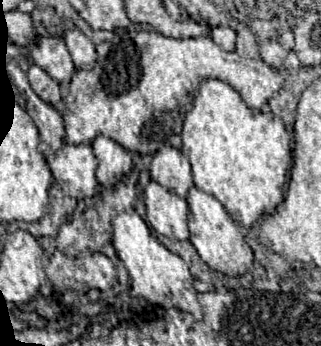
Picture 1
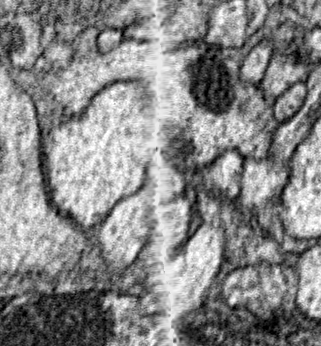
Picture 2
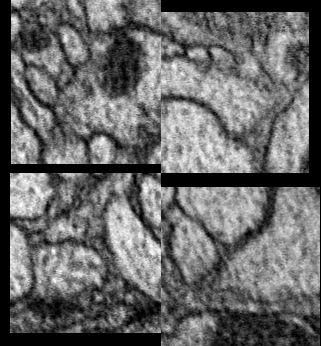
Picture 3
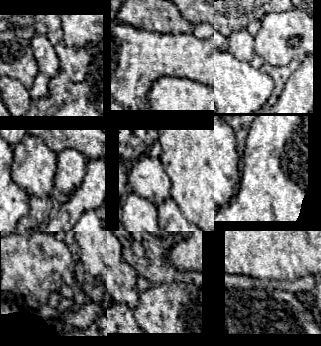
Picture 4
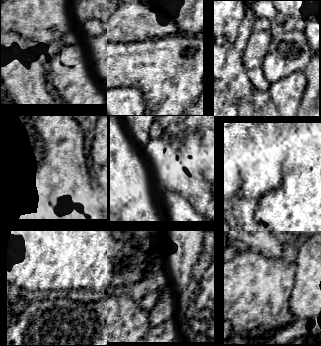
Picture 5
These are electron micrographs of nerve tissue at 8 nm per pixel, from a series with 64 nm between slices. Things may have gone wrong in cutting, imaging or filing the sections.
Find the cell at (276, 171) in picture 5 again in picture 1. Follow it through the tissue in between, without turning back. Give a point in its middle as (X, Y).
(75, 168)

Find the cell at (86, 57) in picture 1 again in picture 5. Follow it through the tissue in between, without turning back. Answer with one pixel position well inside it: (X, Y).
(258, 42)

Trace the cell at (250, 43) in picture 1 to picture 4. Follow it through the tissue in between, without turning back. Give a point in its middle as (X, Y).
(214, 38)

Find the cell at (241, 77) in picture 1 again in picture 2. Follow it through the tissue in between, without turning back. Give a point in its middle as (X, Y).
(197, 107)

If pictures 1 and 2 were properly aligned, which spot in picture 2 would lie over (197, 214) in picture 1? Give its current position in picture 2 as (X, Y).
(137, 217)

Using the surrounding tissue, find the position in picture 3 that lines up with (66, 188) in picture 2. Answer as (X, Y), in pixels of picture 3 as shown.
(251, 209)

